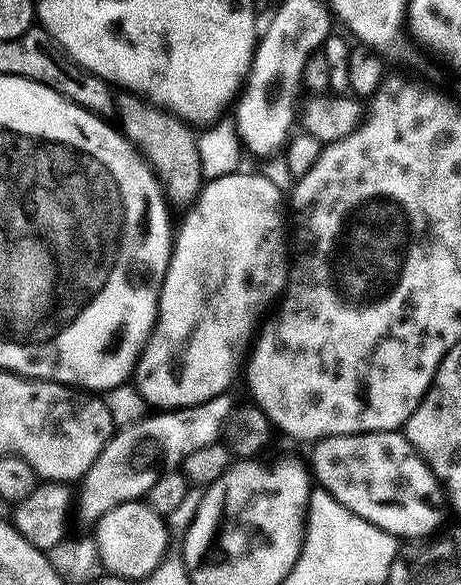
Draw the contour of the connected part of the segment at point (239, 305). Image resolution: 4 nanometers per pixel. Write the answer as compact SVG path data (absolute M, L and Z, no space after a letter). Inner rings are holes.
M237 170L209 179L186 215L184 225L181 228L179 225L175 233L168 272L160 285L156 325L134 369L137 391L156 410L175 410L227 393L236 376L240 355L242 360L257 335L258 325L288 282L290 244L286 239L286 196L270 177Z

